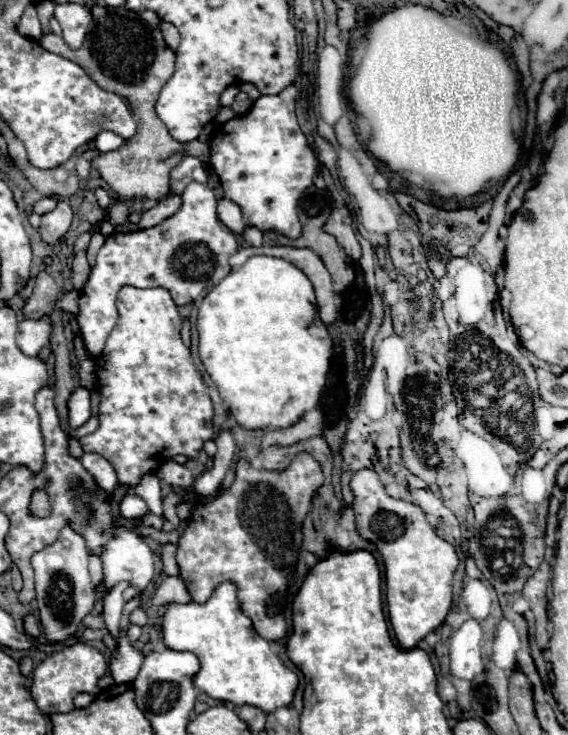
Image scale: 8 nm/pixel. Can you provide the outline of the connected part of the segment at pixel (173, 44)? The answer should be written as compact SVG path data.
M162 21L162 23L160 23L160 31L162 31L168 47L170 47L172 51L176 51L176 49L178 49L178 43L180 43L180 33L178 33L178 29L176 29L174 25Z

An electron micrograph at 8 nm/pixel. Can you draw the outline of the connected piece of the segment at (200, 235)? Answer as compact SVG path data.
M190 181L190 185L186 185L182 193L182 207L160 225L134 233L108 235L78 299L78 325L82 329L86 349L94 357L102 353L104 343L118 321L114 301L122 287L164 287L170 291L176 305L188 305L196 301L202 291L218 285L230 273L228 257L236 249L236 237L218 219L212 189L198 181Z

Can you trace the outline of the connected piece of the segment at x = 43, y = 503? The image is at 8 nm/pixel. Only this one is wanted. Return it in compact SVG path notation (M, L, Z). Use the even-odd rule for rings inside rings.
M36 489L32 493L30 513L34 513L34 517L48 517L48 513L50 513L50 499L48 499L44 489Z

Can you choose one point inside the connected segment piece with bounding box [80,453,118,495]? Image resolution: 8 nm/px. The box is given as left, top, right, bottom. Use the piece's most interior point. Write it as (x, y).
(103, 472)

